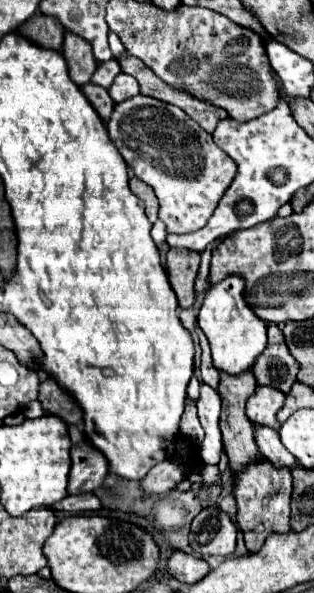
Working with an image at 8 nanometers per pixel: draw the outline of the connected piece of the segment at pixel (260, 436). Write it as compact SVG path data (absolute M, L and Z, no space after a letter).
M254 426L254 434L256 434L256 444L258 444L262 456L268 462L272 462L276 468L288 468L288 470L296 466L296 458L284 448L276 430Z

